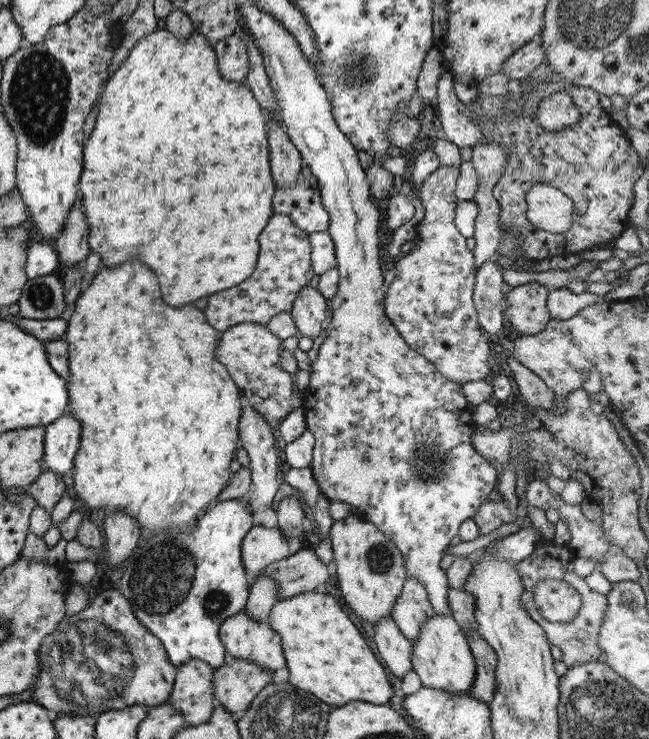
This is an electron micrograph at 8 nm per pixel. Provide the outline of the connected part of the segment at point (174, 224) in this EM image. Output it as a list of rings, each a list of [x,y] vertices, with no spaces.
[[[154,29],[140,38],[129,50],[127,58],[108,78],[105,88],[98,98],[96,119],[82,150],[83,166],[78,182],[79,200],[89,227],[88,248],[100,256],[100,266],[115,268],[119,262],[129,258],[139,258],[145,262],[159,280],[161,298],[169,306],[183,306],[197,298],[238,286],[255,269],[259,245],[258,236],[273,215],[271,199],[274,182],[270,175],[269,149],[264,111],[253,98],[252,92],[244,85],[226,81],[217,68],[217,60],[212,45],[199,33],[193,32],[183,40],[174,37],[167,29]]]

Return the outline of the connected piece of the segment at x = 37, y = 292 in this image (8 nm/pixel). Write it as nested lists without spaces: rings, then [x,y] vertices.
[[[56,274],[28,279],[17,300],[18,316],[31,320],[59,319],[65,313],[61,279]]]

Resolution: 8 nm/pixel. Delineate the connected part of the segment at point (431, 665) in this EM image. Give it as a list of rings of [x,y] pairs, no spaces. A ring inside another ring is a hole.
[[[434,612],[422,622],[417,638],[411,643],[411,664],[412,669],[418,674],[423,687],[457,694],[469,692],[476,671],[468,642],[459,629],[457,622],[449,613],[440,615]]]

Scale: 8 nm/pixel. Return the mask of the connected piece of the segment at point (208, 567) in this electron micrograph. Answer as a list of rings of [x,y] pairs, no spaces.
[[[239,499],[213,502],[203,516],[196,518],[190,533],[176,528],[163,529],[156,533],[143,535],[127,557],[119,574],[119,592],[130,604],[135,618],[160,640],[169,662],[180,666],[187,659],[198,658],[208,662],[215,670],[224,663],[227,655],[219,638],[221,622],[244,608],[248,597],[248,584],[241,564],[240,547],[247,531],[252,527],[252,514],[246,503]]]

